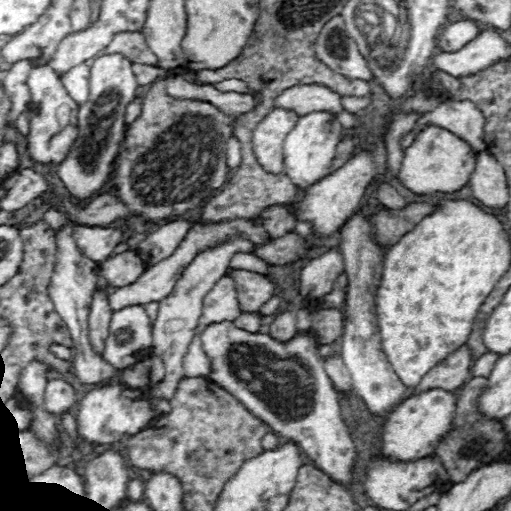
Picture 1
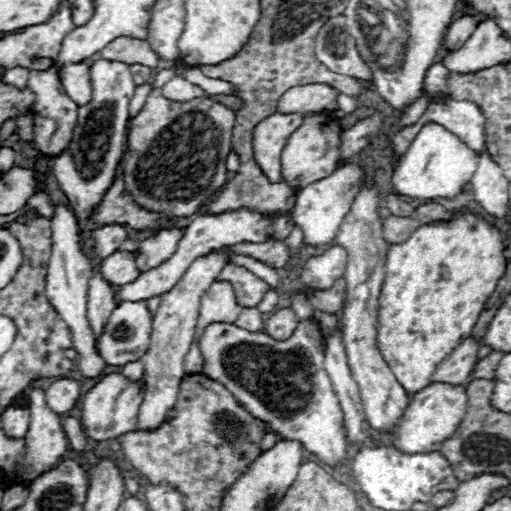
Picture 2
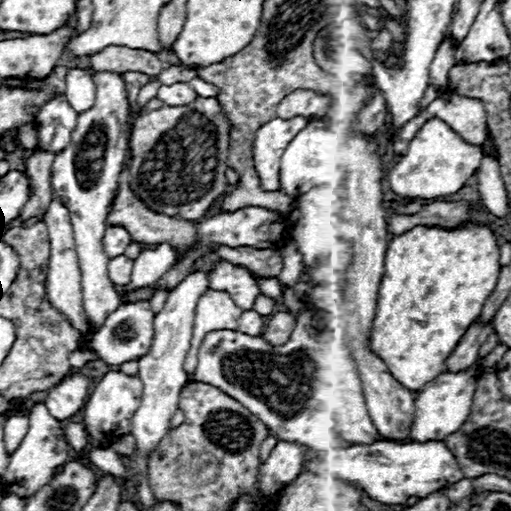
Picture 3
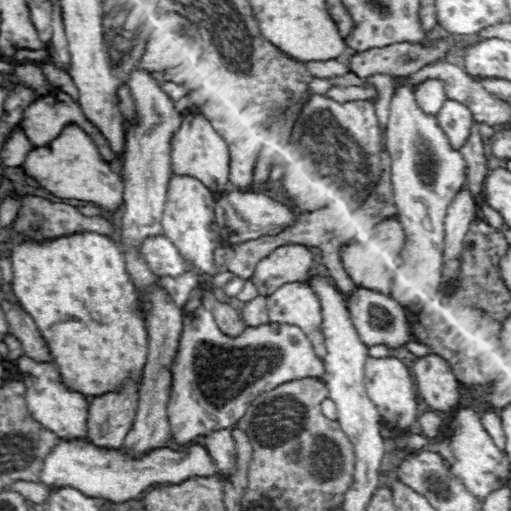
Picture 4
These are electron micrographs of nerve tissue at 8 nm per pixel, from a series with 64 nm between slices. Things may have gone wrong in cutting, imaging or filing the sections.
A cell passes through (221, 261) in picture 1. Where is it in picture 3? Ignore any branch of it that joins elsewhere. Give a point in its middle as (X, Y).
(162, 371)

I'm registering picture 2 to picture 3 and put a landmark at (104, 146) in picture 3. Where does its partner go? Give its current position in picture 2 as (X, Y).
(104, 141)

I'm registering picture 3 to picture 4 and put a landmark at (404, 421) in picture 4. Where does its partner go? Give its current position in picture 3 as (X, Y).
(103, 430)

